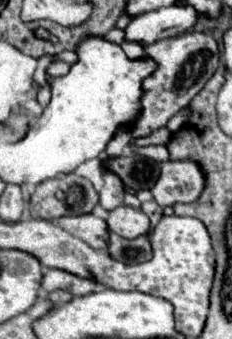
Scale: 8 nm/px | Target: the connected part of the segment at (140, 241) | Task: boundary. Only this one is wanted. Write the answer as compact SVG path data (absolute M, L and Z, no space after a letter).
M110 234L110 246L108 246L112 258L124 262L124 264L134 264L134 262L146 262L152 256L150 240L148 234L138 236L134 240L126 240L122 236Z

